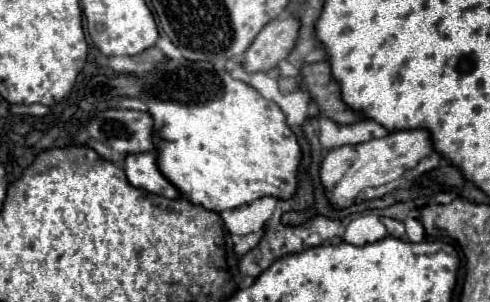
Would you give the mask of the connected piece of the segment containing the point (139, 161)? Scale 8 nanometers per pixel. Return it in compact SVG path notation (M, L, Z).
M155 152L143 154L127 154L123 162L127 180L135 188L143 188L147 192L155 192L167 198L179 198L177 188L159 172Z

